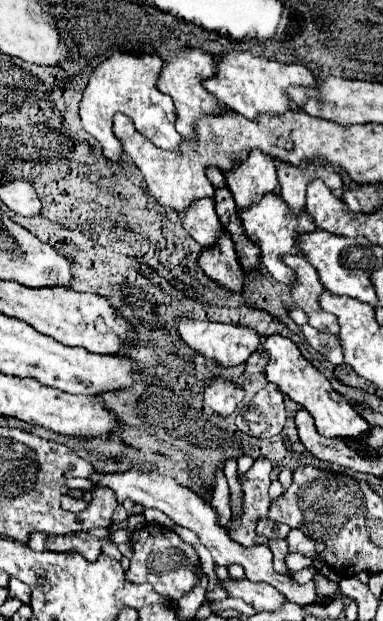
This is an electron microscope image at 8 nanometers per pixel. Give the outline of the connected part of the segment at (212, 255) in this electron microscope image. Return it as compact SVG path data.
M224 234L214 248L206 248L200 254L198 266L228 292L242 292L246 286L244 268L228 234Z

